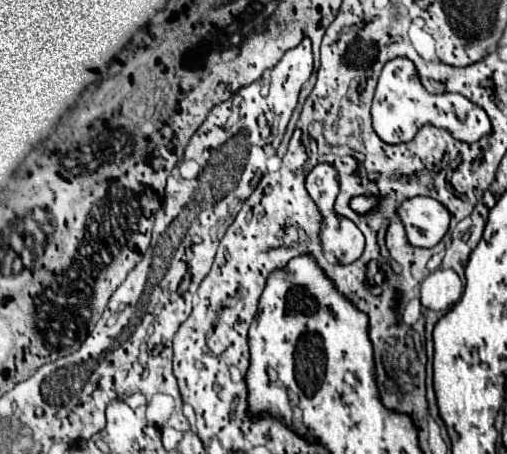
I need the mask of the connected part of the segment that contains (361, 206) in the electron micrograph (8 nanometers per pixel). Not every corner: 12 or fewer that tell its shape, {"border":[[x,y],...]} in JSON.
{"border":[[373,196],[351,200],[355,212],[369,212],[375,206]]}

